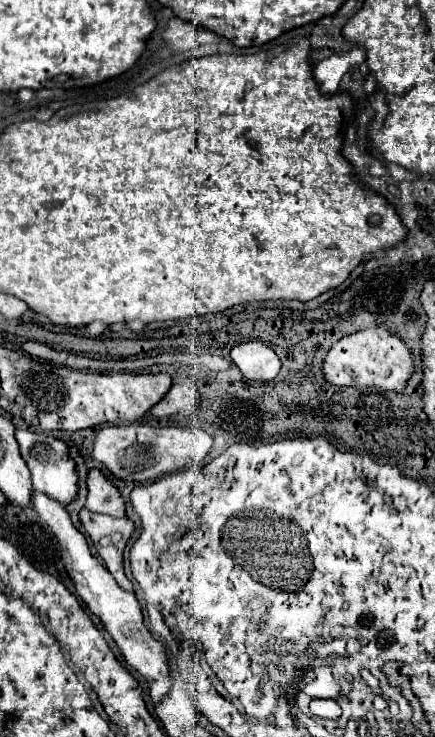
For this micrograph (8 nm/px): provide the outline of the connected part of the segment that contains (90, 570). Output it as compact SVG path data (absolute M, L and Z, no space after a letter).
M33 490L33 496L31 496L31 508L37 512L37 516L51 528L51 532L55 534L55 540L59 544L59 554L61 554L61 560L63 560L63 566L69 574L69 578L73 580L75 584L75 590L77 594L81 596L81 600L85 602L85 606L95 614L99 616L99 620L103 622L105 630L113 636L115 644L119 646L121 654L125 656L127 664L147 682L149 686L149 694L151 694L151 700L157 704L161 702L163 696L169 694L169 688L171 688L171 676L169 676L169 668L167 668L167 660L165 660L165 650L163 650L163 644L157 642L151 632L147 630L145 622L143 622L143 614L141 614L141 606L135 598L133 592L125 592L123 588L119 588L111 574L105 570L103 564L97 562L97 558L91 554L89 550L89 544L85 540L85 536L73 526L67 510L63 504L59 504L57 500L49 498L47 494L43 492L37 492Z

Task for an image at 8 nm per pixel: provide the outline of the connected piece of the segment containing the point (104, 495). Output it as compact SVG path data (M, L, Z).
M89 470L87 474L87 500L85 508L97 514L109 514L109 516L125 516L125 504L119 494L119 490L99 472Z

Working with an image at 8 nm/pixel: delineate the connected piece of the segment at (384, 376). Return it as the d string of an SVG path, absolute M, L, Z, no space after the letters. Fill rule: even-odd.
M367 328L351 336L343 336L331 346L323 360L323 378L337 388L381 388L401 392L413 372L409 348L385 328Z

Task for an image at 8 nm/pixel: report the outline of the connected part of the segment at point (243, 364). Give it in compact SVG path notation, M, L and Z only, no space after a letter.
M245 342L231 350L231 360L249 380L273 380L281 368L277 354L261 342Z

